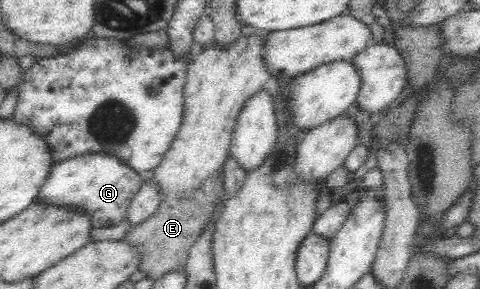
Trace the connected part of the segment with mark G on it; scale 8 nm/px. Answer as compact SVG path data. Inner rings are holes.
M95 153L74 156L51 167L34 202L83 211L91 219L91 229L107 228L126 220L128 206L143 183L144 175L119 161L115 155Z

